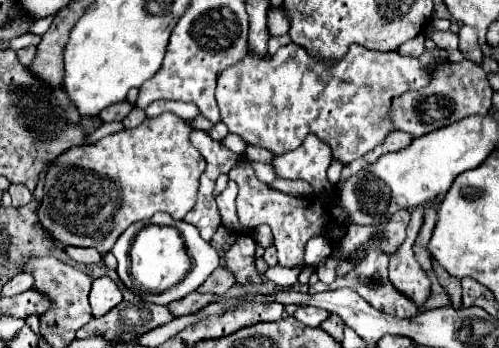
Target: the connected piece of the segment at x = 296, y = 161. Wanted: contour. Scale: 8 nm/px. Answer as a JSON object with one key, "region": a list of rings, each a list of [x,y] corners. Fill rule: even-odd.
{"region":[[[308,135],[300,149],[274,157],[272,169],[280,179],[308,181],[316,193],[332,195],[334,187],[326,181],[326,169],[332,163],[332,151],[326,143],[320,143],[316,135]]]}

